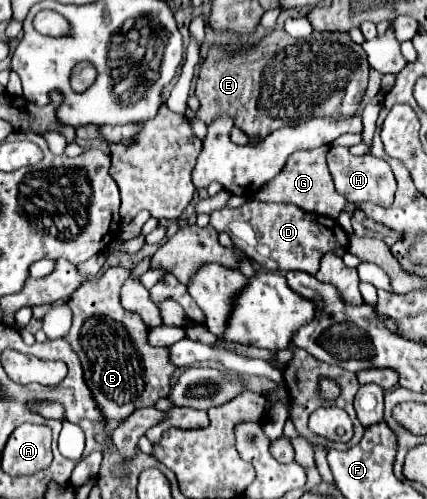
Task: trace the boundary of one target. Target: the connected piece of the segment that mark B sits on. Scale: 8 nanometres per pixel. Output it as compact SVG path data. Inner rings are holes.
M108 268L100 278L82 284L66 302L74 316L72 328L68 330L64 340L78 354L84 368L84 378L88 380L88 386L92 388L96 402L100 404L100 408L104 408L104 416L108 416L108 420L112 420L114 424L124 422L134 410L154 406L160 398L166 398L170 394L170 378L176 370L176 366L170 362L170 350L150 346L148 326L144 324L144 320L136 312L130 312L120 304L120 288L128 276L128 268Z

